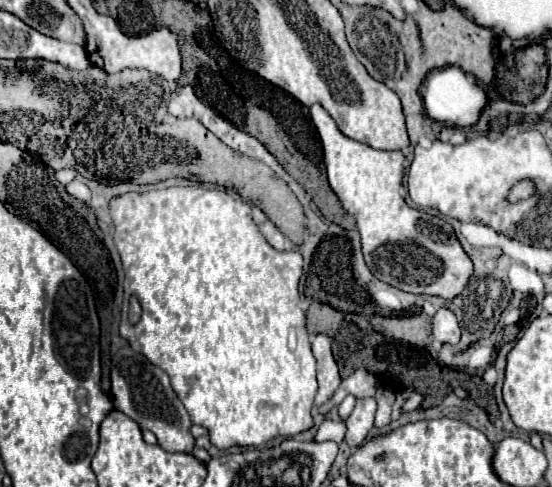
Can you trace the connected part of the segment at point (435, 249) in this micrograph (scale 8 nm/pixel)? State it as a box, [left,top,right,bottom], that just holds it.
[310,104,472,300]

